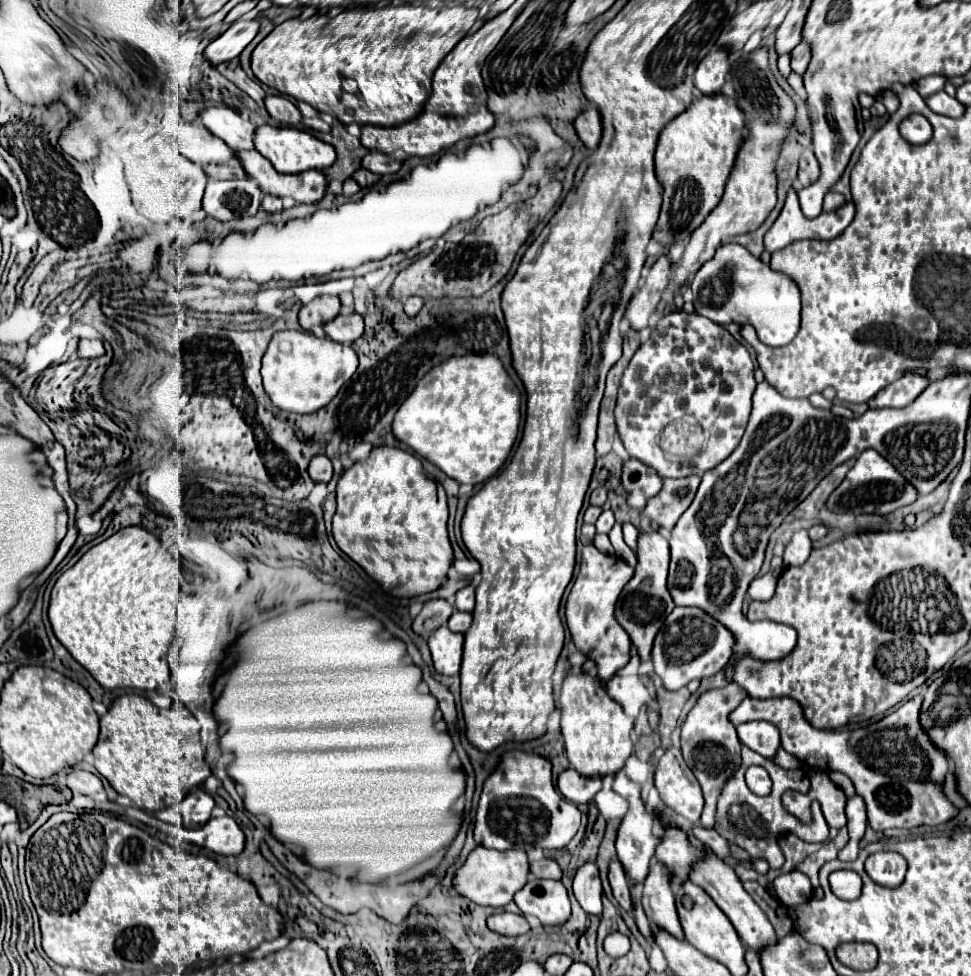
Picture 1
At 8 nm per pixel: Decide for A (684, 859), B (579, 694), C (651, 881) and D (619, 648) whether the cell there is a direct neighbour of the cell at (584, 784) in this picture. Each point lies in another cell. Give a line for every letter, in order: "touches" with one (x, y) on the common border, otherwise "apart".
A: apart
B: touches (582, 774)
C: apart
D: apart

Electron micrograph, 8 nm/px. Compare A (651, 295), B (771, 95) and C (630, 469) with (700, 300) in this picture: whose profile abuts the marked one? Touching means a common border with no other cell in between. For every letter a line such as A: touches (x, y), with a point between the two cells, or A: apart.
A: apart
B: touches (707, 260)
C: apart

